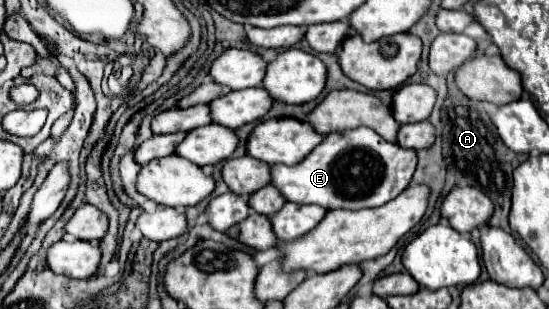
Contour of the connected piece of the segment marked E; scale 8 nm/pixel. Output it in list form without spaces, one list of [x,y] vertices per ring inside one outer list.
[[[358,127],[340,133],[328,133],[320,145],[316,145],[300,163],[296,165],[272,165],[270,177],[272,185],[284,195],[286,201],[304,205],[316,203],[324,209],[364,209],[364,207],[380,207],[390,199],[398,197],[410,183],[412,173],[416,169],[416,151],[404,149],[396,143],[388,143],[374,129]]]

